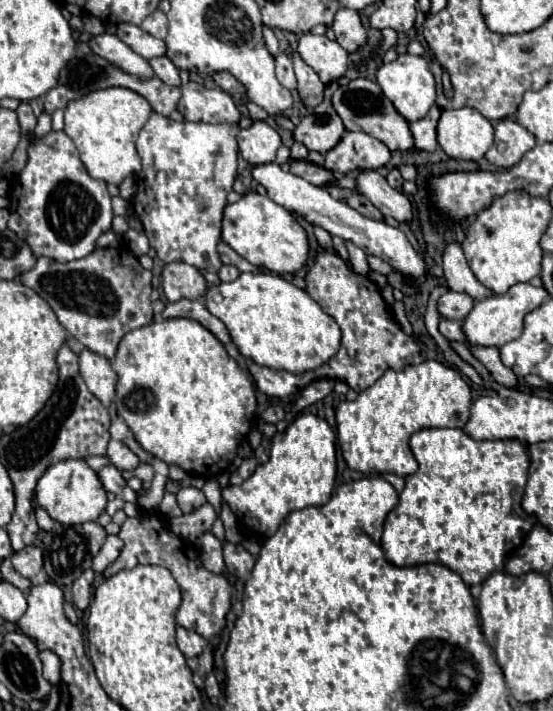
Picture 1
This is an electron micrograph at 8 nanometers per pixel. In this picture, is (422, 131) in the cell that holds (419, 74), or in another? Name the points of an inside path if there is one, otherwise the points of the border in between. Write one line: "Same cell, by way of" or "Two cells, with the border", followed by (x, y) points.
Two cells, with the border (408, 123), (416, 122), (417, 120), (424, 118), (429, 113), (431, 106), (436, 105)

